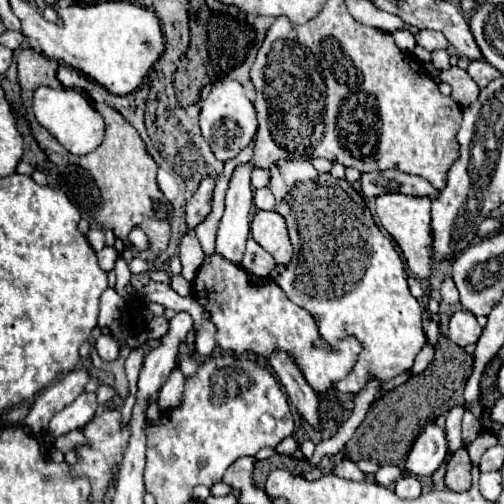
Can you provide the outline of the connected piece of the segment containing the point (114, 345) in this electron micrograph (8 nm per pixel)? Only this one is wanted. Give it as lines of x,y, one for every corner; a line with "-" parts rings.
101,335
101,337
95,341
95,349
97,349
97,353
99,353
99,357
101,357
103,361
113,361
113,359
117,359
117,355
119,355
119,343
117,343
117,339
111,337
111,335

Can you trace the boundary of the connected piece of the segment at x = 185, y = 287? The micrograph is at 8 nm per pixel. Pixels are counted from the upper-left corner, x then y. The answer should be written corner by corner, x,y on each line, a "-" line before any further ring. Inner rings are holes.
173,275
173,277
171,277
171,287
173,287
179,295
183,295
183,297
191,295
191,283
187,283
181,275

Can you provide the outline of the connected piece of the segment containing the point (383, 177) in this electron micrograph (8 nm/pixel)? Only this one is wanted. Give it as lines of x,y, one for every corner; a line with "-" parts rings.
397,169
361,173
359,183
361,183
363,195
369,199
375,199
389,191
397,191
397,193
405,193
405,195
427,195
427,197
437,197
437,193
439,193
425,179
397,171

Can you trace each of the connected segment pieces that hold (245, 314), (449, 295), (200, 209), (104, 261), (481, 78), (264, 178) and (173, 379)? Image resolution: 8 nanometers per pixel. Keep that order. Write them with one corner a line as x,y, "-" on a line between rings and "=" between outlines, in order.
217,253
207,257
199,267
193,283
193,295
211,315
211,321
217,327
215,339
223,351
237,355
255,353
265,357
275,349
289,351
297,359
307,383
319,395
331,397
325,391
333,391
333,383
351,371
361,351
357,339
343,339
337,351
325,347
325,343
319,339
315,319
305,309
291,303
277,285
253,287
245,269
233,267
233,263
225,263
225,259
221,259
=
445,279
445,281
443,281
441,297
443,297
443,301
449,303
449,305
453,305
453,303
459,301
459,291
457,291
457,287
455,287
455,283
453,283
451,279
=
205,177
193,197
187,201
187,227
195,229
205,217
211,213
211,195
213,195
215,179
=
105,247
103,251
97,253
97,257
99,257
101,269
103,269
103,271
111,271
113,265
115,265
115,261
117,261
117,257
119,257
119,253
117,253
115,247
=
471,61
467,73
479,85
479,89
485,89
489,85
489,81
493,81
493,79
497,79
497,75
501,75
495,67
491,67
485,61
=
255,169
251,173
251,185
253,187
267,187
269,185
269,171
267,169
=
173,369
169,379
163,383
163,387
159,391
159,399
157,399
157,403
163,411
169,409
169,407
177,407
177,403
181,401
183,381
185,381
185,377
183,377
181,369

